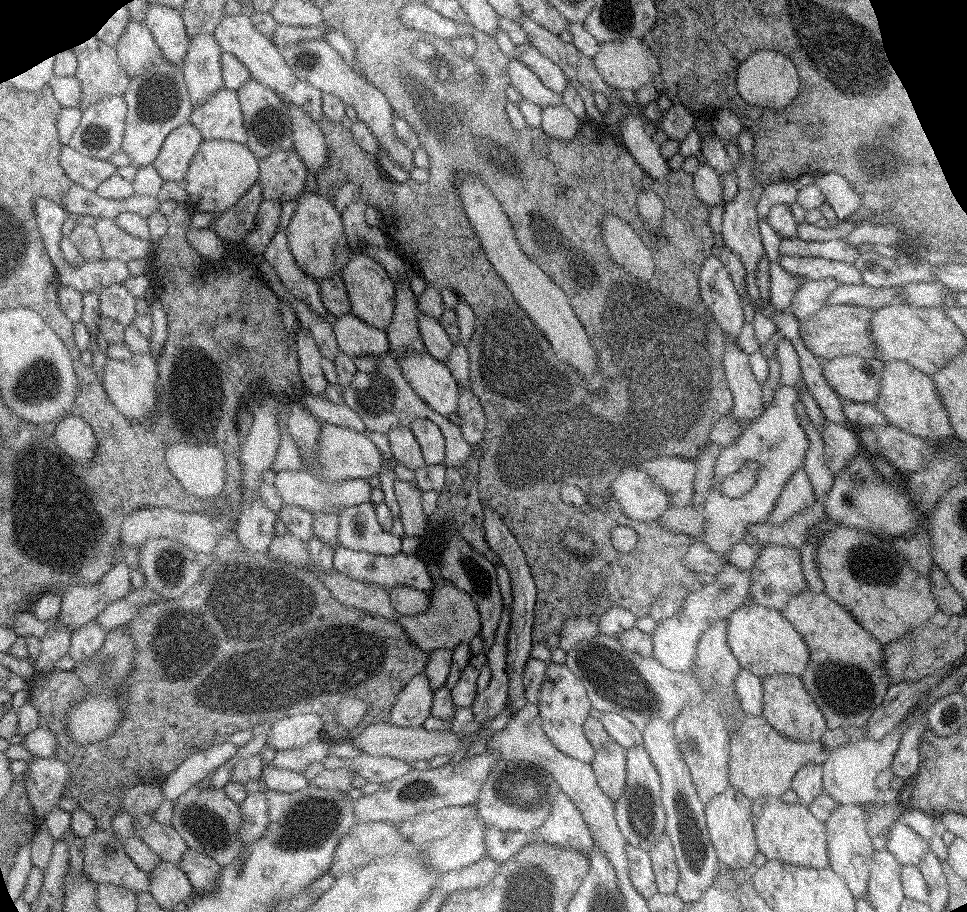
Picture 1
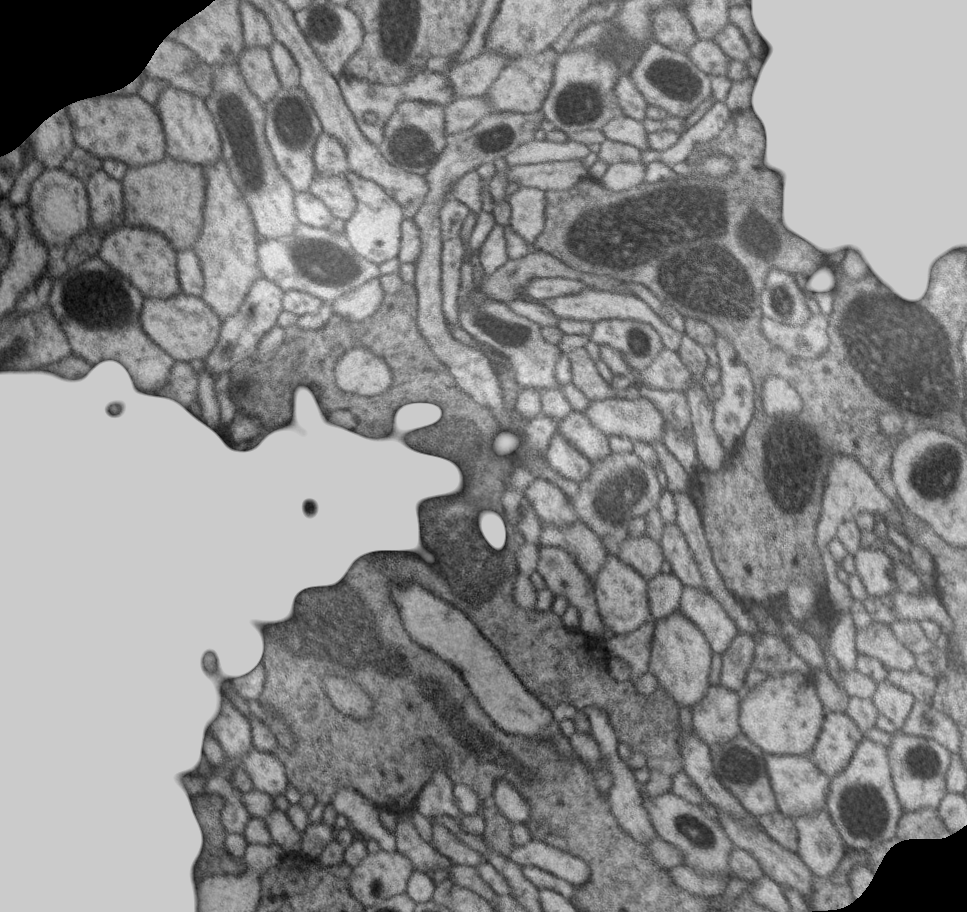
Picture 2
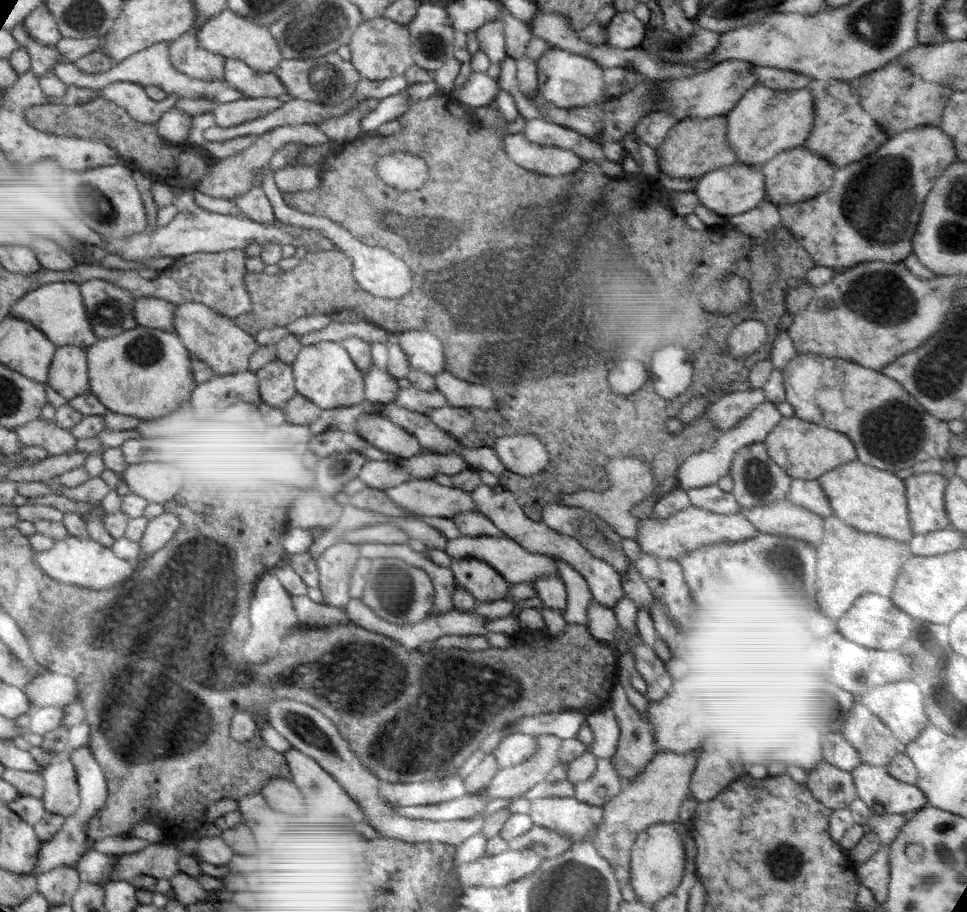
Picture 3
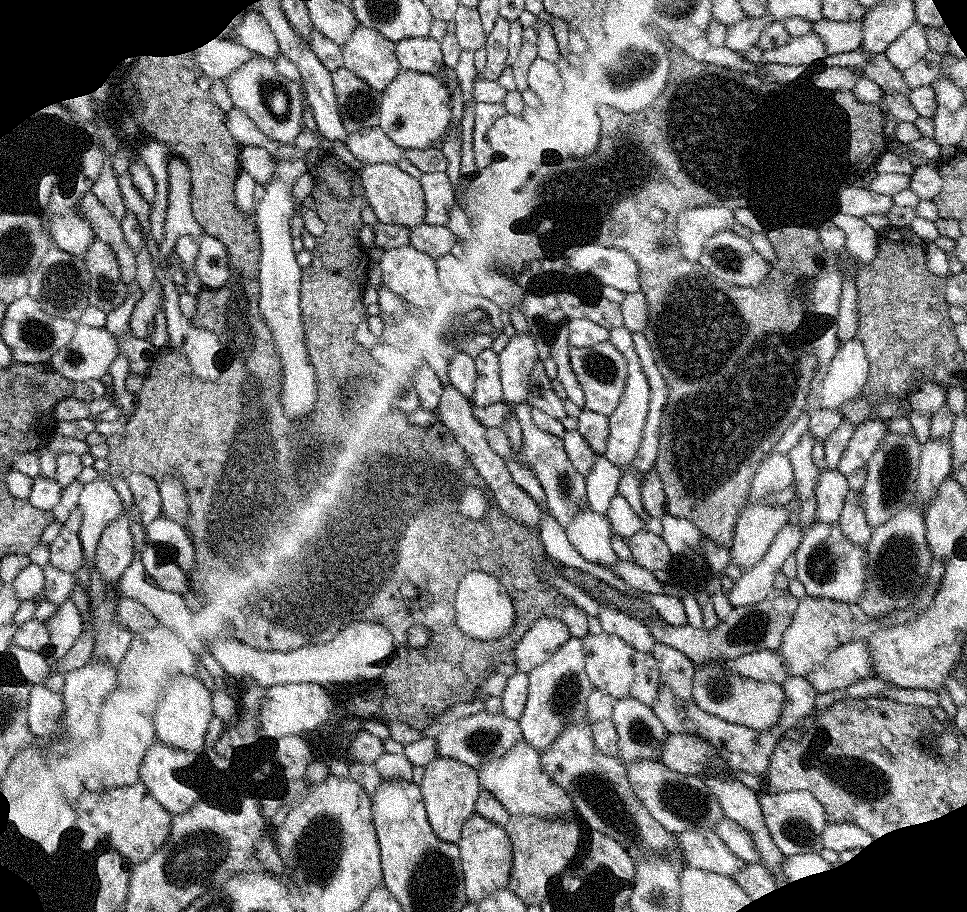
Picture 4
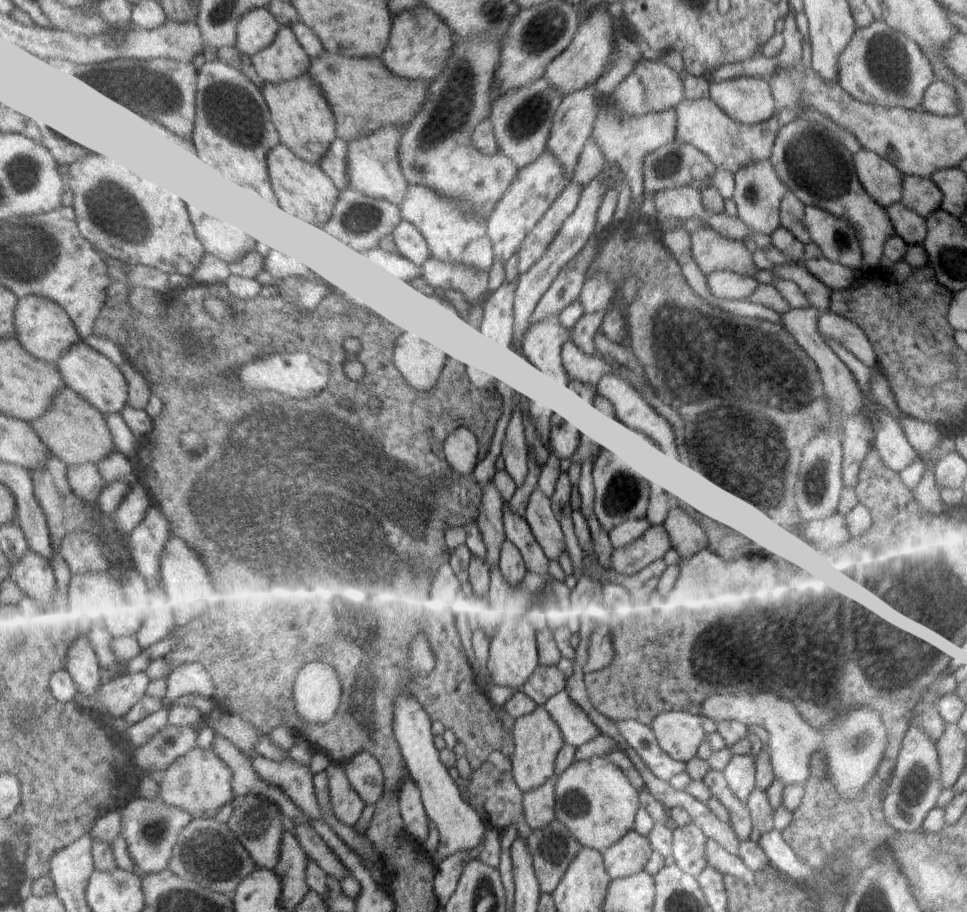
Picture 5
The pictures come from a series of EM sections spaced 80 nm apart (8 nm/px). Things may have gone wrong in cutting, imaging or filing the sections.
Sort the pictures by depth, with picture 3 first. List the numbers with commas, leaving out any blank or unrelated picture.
3, 5, 4, 2, 1

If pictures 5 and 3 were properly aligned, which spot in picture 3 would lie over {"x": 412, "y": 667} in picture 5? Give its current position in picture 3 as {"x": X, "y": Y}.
{"x": 368, "y": 263}

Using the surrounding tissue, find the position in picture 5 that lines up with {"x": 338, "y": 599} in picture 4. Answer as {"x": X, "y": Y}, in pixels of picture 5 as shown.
{"x": 313, "y": 430}

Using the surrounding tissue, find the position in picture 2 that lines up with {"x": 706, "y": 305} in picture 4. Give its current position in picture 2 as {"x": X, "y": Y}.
{"x": 727, "y": 289}

